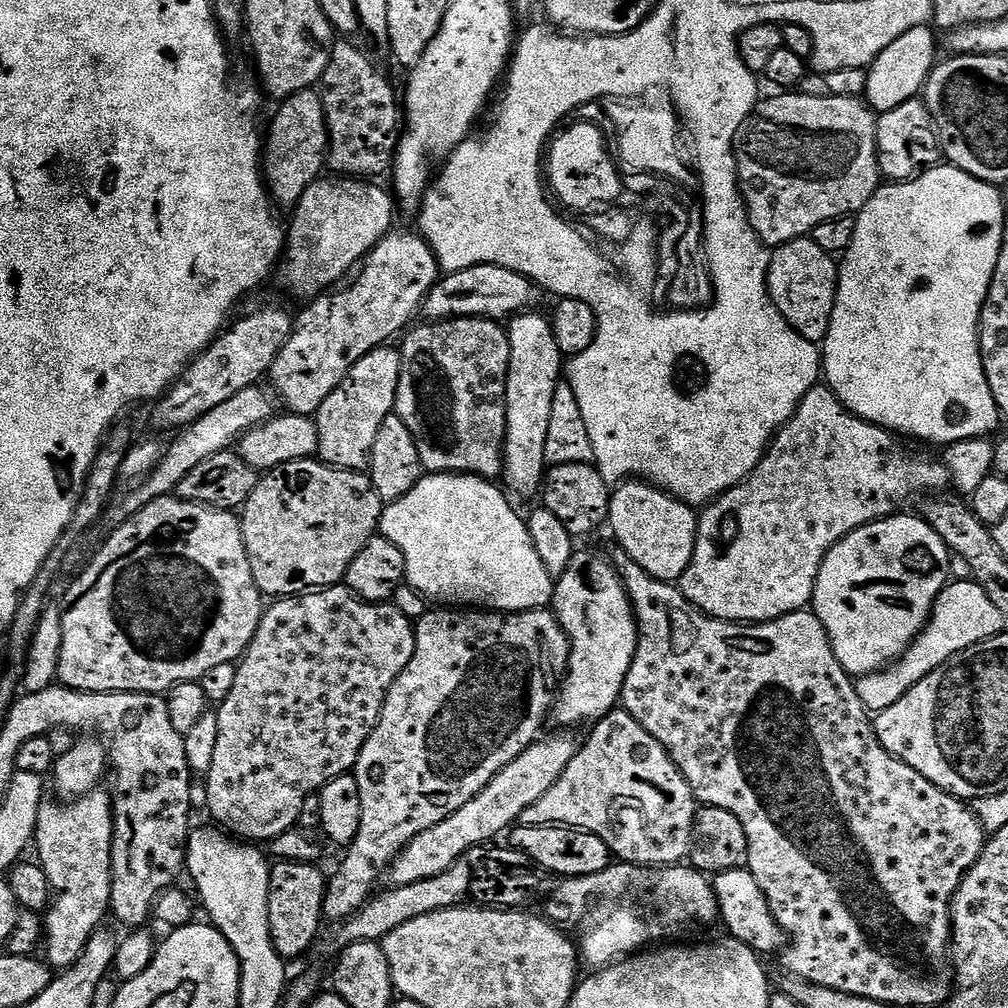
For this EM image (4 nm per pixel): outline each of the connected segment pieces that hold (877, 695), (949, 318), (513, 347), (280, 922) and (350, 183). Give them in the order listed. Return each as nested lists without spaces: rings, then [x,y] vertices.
[[[956,580],[948,583],[938,594],[932,607],[932,617],[924,625],[924,629],[916,636],[916,640],[904,652],[895,664],[872,672],[869,676],[861,676],[855,681],[858,698],[862,698],[864,707],[869,713],[875,714],[894,706],[902,694],[906,694],[926,674],[938,670],[954,654],[974,646],[978,642],[998,636],[1005,631],[1006,621],[998,614],[998,606],[982,590],[975,580]]]
[[[937,166],[921,172],[914,180],[885,183],[877,188],[863,210],[855,213],[854,242],[850,242],[838,264],[836,301],[830,318],[830,330],[822,341],[823,379],[833,394],[852,411],[852,415],[901,437],[913,436],[916,440],[925,440],[928,444],[940,444],[939,446],[979,436],[991,437],[991,432],[1002,423],[1000,407],[994,402],[994,394],[990,390],[980,353],[980,311],[990,290],[994,270],[998,266],[1002,238],[1006,235],[1004,200],[1000,197],[1000,192],[997,185],[987,184],[985,180],[974,178],[960,168]]]
[[[536,310],[521,312],[507,321],[510,366],[506,378],[506,438],[504,439],[503,487],[513,497],[541,491],[546,475],[546,438],[550,429],[556,385],[561,383],[566,358],[558,350],[552,321]]]
[[[281,860],[271,865],[270,894],[268,909],[270,910],[270,938],[274,942],[274,950],[285,962],[293,962],[299,956],[307,954],[321,939],[320,923],[325,923],[324,890],[325,873],[319,872],[316,864],[303,864]]]
[[[364,178],[324,179],[315,180],[306,194],[302,194],[291,213],[292,225],[289,223],[286,228],[286,247],[278,273],[285,286],[296,296],[315,298],[339,285],[339,280],[348,271],[351,273],[368,251],[394,228],[394,200],[389,189],[387,192],[376,182]]]

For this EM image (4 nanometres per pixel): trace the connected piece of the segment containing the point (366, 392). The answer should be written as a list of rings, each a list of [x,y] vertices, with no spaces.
[[[392,346],[375,348],[370,354],[363,356],[356,365],[342,378],[340,385],[322,402],[322,406],[314,413],[318,430],[318,446],[316,451],[321,464],[329,464],[332,468],[345,468],[351,472],[364,472],[372,461],[374,438],[378,438],[378,430],[386,418],[393,415],[396,407],[396,391],[400,377],[400,354]]]

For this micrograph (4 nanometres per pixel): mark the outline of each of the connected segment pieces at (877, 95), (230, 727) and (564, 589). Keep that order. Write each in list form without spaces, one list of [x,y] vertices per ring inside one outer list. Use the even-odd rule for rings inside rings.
[[[925,26],[906,30],[906,34],[902,34],[902,38],[898,38],[894,42],[890,42],[890,46],[886,46],[886,50],[882,50],[882,54],[878,54],[878,58],[867,69],[868,96],[866,95],[866,103],[873,112],[877,114],[889,112],[902,106],[902,102],[917,99],[923,93],[928,83],[928,75],[932,73],[938,63],[936,36],[930,29],[931,27]]]
[[[343,583],[333,584],[330,588],[309,590],[298,596],[286,596],[269,603],[264,609],[258,630],[250,642],[247,652],[236,664],[236,677],[230,694],[218,705],[218,742],[214,745],[214,762],[210,762],[210,770],[206,774],[208,780],[208,812],[221,829],[227,830],[237,838],[248,842],[270,842],[283,832],[297,827],[302,806],[308,796],[315,796],[321,788],[339,776],[349,775],[358,762],[358,754],[362,746],[370,738],[370,734],[378,726],[382,706],[386,702],[386,694],[390,686],[406,670],[406,662],[414,658],[414,642],[416,629],[413,621],[396,608],[395,603],[371,604],[358,598]]]
[[[578,550],[572,555],[570,566],[566,566],[564,573],[555,581],[550,608],[556,613],[556,620],[568,636],[568,645],[572,648],[568,659],[568,672],[552,705],[551,723],[560,724],[556,726],[564,730],[575,729],[575,724],[580,723],[591,725],[620,704],[622,686],[626,682],[626,674],[630,674],[630,662],[634,662],[640,637],[640,629],[636,627],[636,612],[632,609],[624,582],[611,559],[600,552],[584,550]]]

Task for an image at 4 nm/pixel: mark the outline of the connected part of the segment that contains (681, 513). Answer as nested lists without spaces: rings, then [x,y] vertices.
[[[625,482],[612,492],[607,527],[612,528],[613,534],[616,535],[616,540],[620,543],[617,544],[619,551],[625,552],[630,559],[638,562],[638,566],[642,566],[646,574],[650,574],[656,580],[676,582],[686,570],[686,566],[690,566],[690,558],[694,558],[698,516],[695,511],[692,513],[691,507],[693,508],[691,503],[677,498],[671,492],[655,488],[653,484]]]

